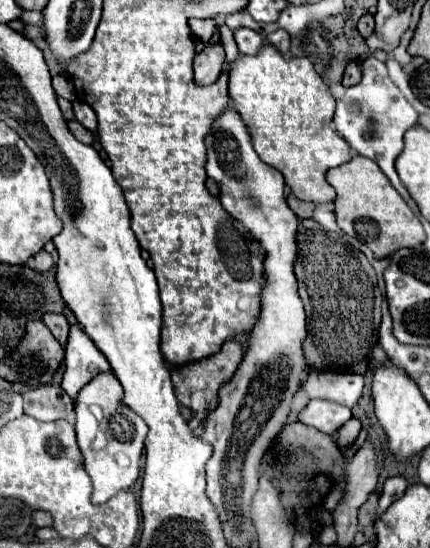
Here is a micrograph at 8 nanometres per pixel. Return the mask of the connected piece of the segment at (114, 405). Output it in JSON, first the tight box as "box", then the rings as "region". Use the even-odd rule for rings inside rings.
{"box":[76,373,148,505],"region":[[[102,373],[96,375],[90,383],[82,387],[76,399],[76,437],[80,451],[84,455],[84,467],[88,475],[92,477],[92,503],[102,505],[108,499],[112,499],[116,493],[130,489],[134,481],[140,475],[140,457],[144,449],[144,437],[148,433],[146,423],[140,415],[136,415],[132,409],[128,409],[122,403],[124,391],[120,381],[114,373]],[[98,435],[104,435],[106,445],[98,449]]]}

